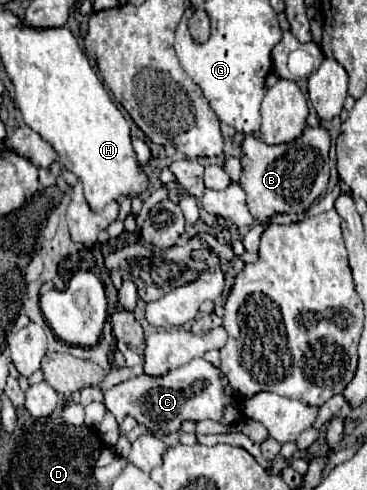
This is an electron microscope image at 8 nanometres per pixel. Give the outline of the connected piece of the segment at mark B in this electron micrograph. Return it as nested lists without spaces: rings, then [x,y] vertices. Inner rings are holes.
[[[307,128],[301,138],[289,142],[289,144],[279,144],[279,146],[269,146],[263,140],[255,136],[247,136],[241,146],[241,166],[243,174],[239,180],[239,186],[247,192],[247,206],[251,208],[251,216],[255,220],[269,220],[275,214],[301,214],[307,212],[307,208],[325,192],[327,182],[329,182],[329,134],[323,128]]]

